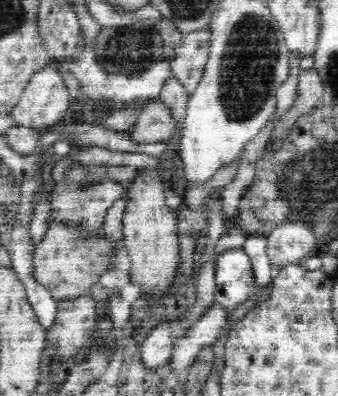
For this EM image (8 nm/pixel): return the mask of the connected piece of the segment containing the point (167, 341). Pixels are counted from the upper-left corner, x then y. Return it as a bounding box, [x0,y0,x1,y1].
[140,321,175,371]

